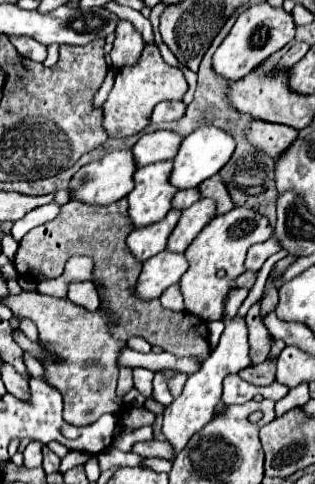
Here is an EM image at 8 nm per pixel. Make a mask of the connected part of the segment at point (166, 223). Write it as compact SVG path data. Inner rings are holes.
M171 209L161 221L151 223L147 227L133 229L129 233L129 237L127 237L127 245L129 245L131 253L139 261L147 261L149 257L161 253L167 247L167 239L171 235L171 231L175 229L179 217L181 217L181 211L179 209Z

